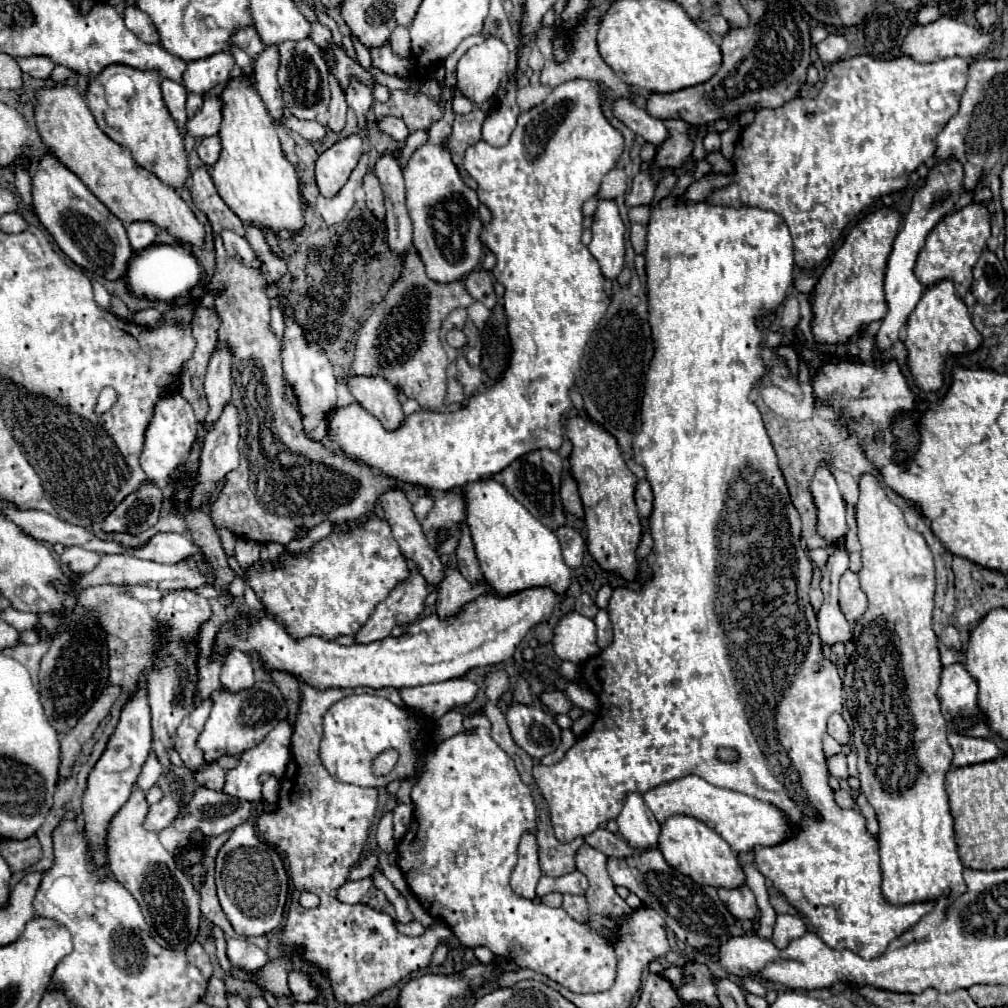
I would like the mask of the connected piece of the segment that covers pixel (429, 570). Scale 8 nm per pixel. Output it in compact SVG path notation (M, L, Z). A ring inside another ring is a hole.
M391 488L391 490L387 490L385 494L379 496L379 502L377 502L377 504L381 506L381 510L383 510L383 514L385 514L385 520L387 520L387 524L391 526L393 536L395 536L395 540L397 540L397 544L399 544L403 556L409 558L409 560L413 560L413 562L419 566L421 576L423 576L431 586L437 586L437 584L443 580L443 562L441 562L439 554L435 554L435 550L429 548L429 542L427 542L427 538L425 538L425 534L423 534L423 530L421 530L419 520L417 520L415 514L413 514L411 502L407 500L405 492L399 490L399 488Z

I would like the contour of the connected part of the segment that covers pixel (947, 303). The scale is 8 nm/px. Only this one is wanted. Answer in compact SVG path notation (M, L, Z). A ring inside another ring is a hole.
M943 280L933 288L927 288L921 296L919 304L909 316L907 322L907 336L905 336L905 350L907 350L907 366L913 376L913 382L923 392L937 392L943 386L945 364L953 356L967 356L973 354L981 344L981 334L971 324L971 316L967 306L961 298L957 298L953 282Z

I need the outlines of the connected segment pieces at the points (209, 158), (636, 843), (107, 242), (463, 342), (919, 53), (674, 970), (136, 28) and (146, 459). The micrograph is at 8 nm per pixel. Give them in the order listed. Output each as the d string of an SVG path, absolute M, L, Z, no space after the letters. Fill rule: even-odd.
M209 136L209 138L203 138L199 142L199 148L197 148L197 154L201 158L203 164L207 166L213 166L221 154L221 142L219 142L219 136Z
M629 792L623 798L623 808L617 816L617 826L621 836L629 842L629 846L637 850L655 848L659 838L659 822L653 812L647 808L643 794Z
M49 152L33 166L31 184L35 214L55 238L59 248L85 270L91 270L107 280L121 278L127 270L127 262L133 256L125 226L103 202L93 196L79 176L73 174L53 152Z
M451 330L451 332L447 334L447 342L449 342L449 346L461 350L461 348L467 346L467 336L463 334L463 330Z
M941 16L937 22L931 22L927 26L913 26L911 32L907 34L903 46L901 46L901 54L913 58L919 64L929 64L929 62L937 62L949 56L961 56L961 58L971 58L979 52L989 50L993 36L987 32L979 32L971 26L967 26L965 22L959 22L955 18L949 16Z
M669 966L663 970L661 974L665 980L669 980L673 984L673 988L681 988L685 984L685 968L683 966Z
M127 6L123 14L125 14L125 26L133 34L137 34L143 42L149 42L149 44L159 42L159 34L143 10L139 10L137 6Z
M181 394L161 398L153 412L153 420L145 432L145 446L143 446L143 452L139 458L141 468L145 470L151 484L155 484L163 490L173 484L173 474L185 462L185 458L195 442L195 436L197 436L197 418L195 418L191 404Z

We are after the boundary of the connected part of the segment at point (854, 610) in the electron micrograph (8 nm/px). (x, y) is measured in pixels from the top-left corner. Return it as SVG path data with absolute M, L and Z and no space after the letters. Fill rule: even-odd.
M847 570L839 582L839 604L849 622L857 622L867 610L867 596L859 586L855 572Z

